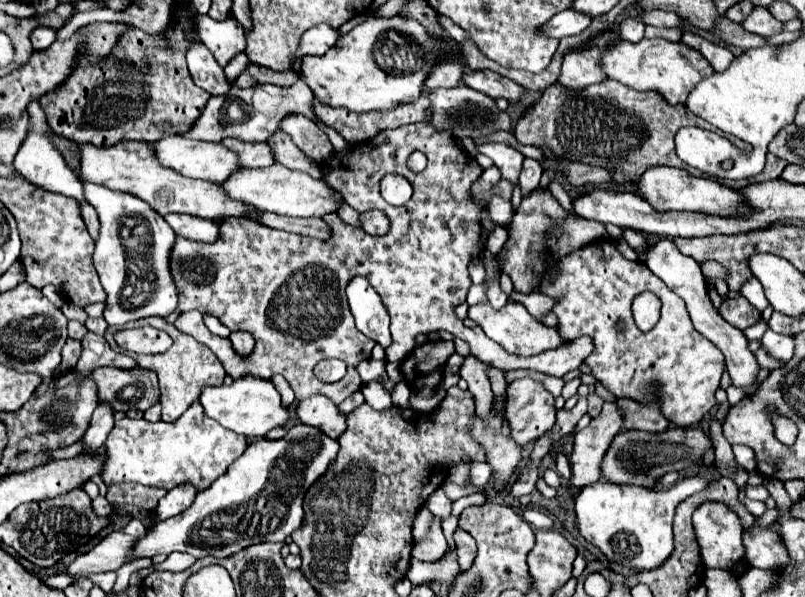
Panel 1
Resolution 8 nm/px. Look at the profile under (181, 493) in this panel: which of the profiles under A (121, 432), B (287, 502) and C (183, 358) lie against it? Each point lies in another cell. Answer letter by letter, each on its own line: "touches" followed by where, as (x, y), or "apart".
A: touches (184, 483)
B: touches (179, 512)
C: apart

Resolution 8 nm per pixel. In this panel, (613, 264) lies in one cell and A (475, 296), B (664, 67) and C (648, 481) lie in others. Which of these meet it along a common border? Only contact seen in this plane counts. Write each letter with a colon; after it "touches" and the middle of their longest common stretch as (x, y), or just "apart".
A: apart
B: apart
C: touches (682, 426)

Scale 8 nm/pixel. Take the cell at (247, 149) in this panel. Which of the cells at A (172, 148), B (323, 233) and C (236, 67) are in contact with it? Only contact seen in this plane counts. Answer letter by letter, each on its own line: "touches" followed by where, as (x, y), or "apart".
A: touches (235, 151)
B: apart
C: apart

